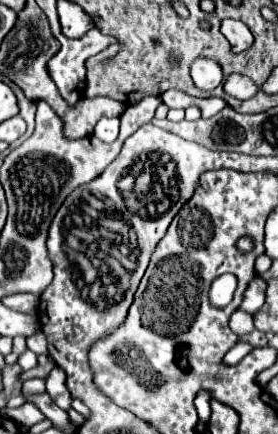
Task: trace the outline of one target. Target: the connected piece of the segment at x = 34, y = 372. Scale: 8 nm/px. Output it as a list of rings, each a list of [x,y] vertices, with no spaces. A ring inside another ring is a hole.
[[[49,354],[39,355],[38,361],[39,363],[37,367],[29,371],[25,371],[20,375],[21,382],[24,382],[34,377],[40,377],[45,379],[49,375],[51,369],[55,367],[55,363]]]

